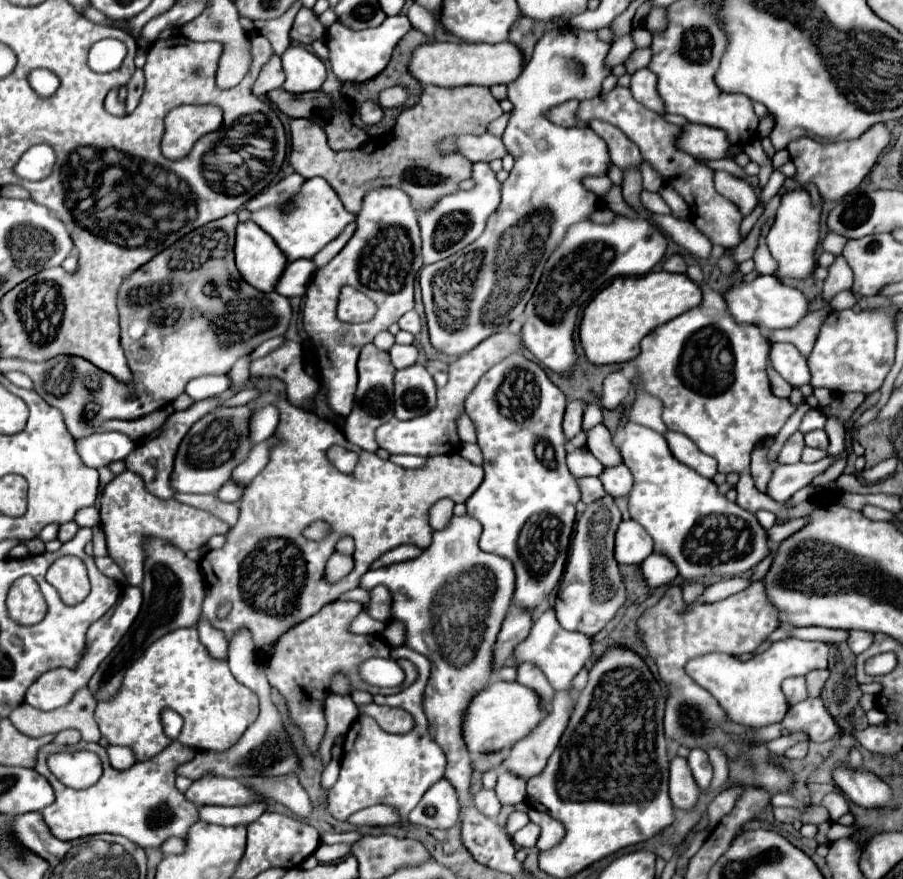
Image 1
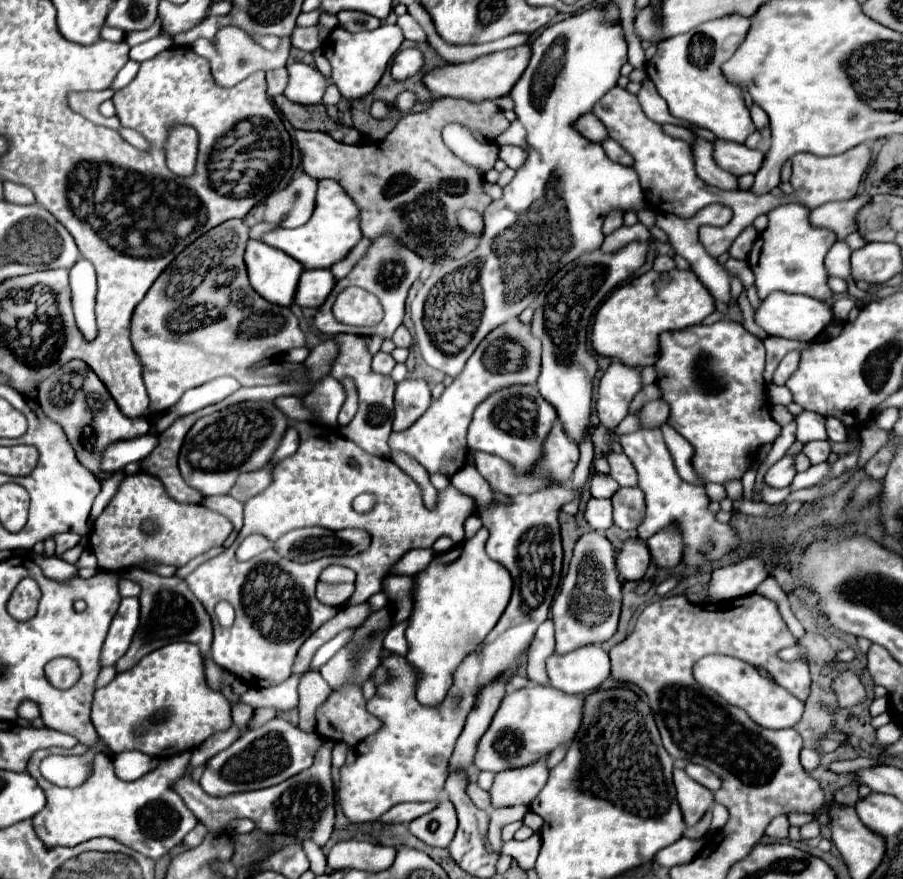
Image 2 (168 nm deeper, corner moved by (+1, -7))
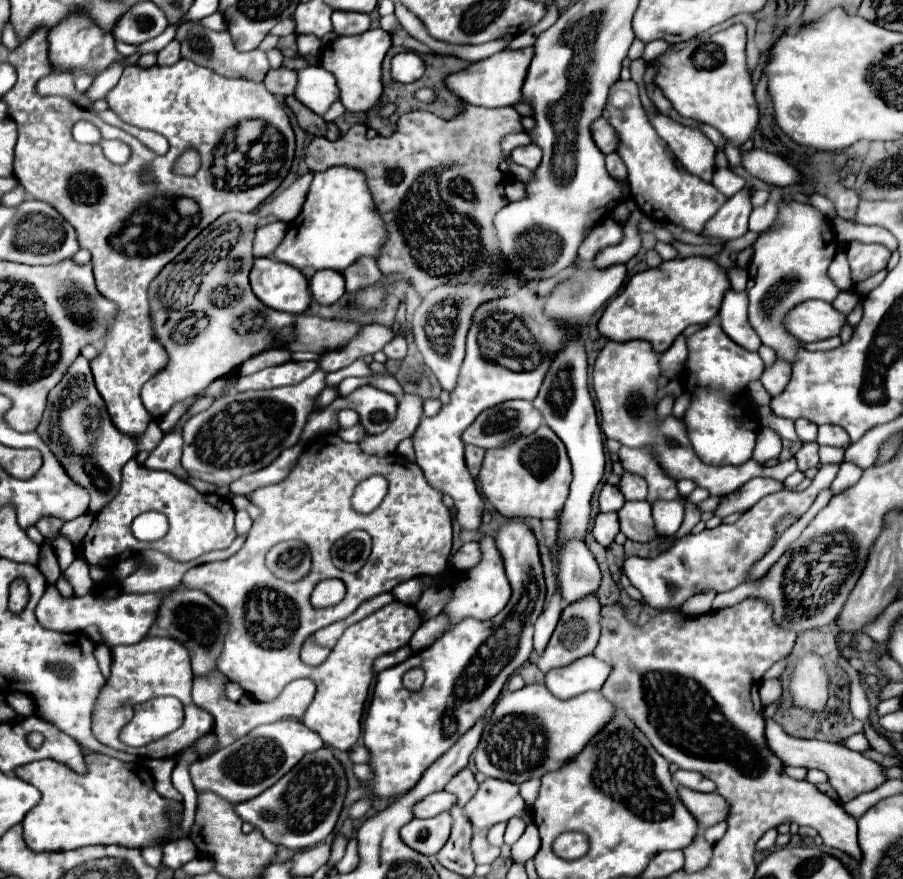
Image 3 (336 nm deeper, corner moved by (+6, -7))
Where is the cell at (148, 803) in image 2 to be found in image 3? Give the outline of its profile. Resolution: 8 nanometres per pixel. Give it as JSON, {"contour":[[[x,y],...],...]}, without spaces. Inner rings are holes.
{"contour":[[[103,754],[85,756],[85,764],[87,772],[83,774],[49,758],[15,768],[15,776],[41,792],[41,802],[23,820],[23,836],[31,850],[57,852],[89,844],[119,844],[143,850],[171,840],[179,828],[183,804],[159,796],[145,766],[123,764]]]}

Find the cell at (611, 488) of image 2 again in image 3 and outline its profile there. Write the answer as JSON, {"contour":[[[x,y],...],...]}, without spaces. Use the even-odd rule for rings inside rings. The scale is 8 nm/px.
{"contour":[[[611,484],[601,486],[597,500],[599,500],[601,512],[617,512],[625,504],[625,498],[623,498],[621,490],[617,486],[611,486]]]}

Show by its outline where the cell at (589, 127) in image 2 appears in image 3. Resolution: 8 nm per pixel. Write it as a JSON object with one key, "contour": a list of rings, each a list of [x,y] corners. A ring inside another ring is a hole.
{"contour":[[[597,118],[593,124],[591,124],[591,136],[597,144],[597,148],[603,152],[603,154],[611,154],[615,152],[617,148],[617,136],[613,132],[613,126],[603,120],[603,118]]]}

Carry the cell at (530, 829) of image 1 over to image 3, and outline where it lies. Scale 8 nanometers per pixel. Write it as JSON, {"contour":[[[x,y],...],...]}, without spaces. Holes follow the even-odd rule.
{"contour":[[[511,818],[507,822],[507,832],[505,832],[505,844],[515,844],[519,836],[525,832],[525,822],[521,818]]]}

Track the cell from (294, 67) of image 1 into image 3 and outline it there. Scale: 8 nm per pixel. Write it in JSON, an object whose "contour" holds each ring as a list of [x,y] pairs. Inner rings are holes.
{"contour":[[[305,66],[297,70],[295,96],[315,114],[323,114],[337,98],[339,90],[335,78],[321,66]]]}

